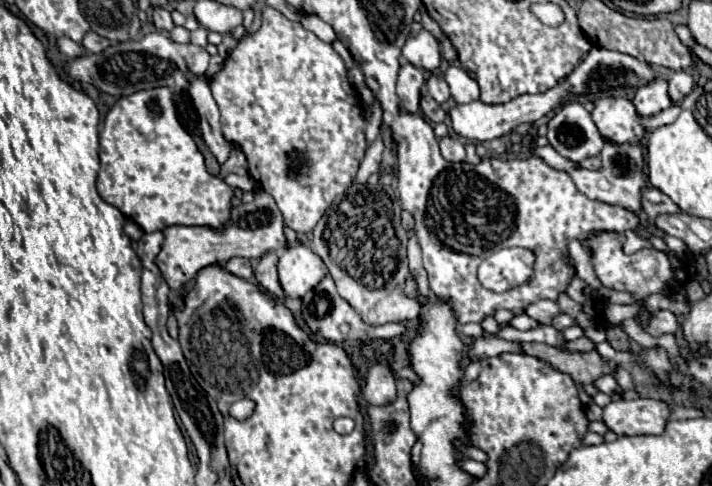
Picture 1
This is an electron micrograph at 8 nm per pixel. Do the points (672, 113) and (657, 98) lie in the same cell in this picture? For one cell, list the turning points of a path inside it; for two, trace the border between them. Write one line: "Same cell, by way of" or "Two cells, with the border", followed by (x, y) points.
Two cells, with the border (646, 118), (654, 116), (664, 110), (667, 110), (672, 104)

